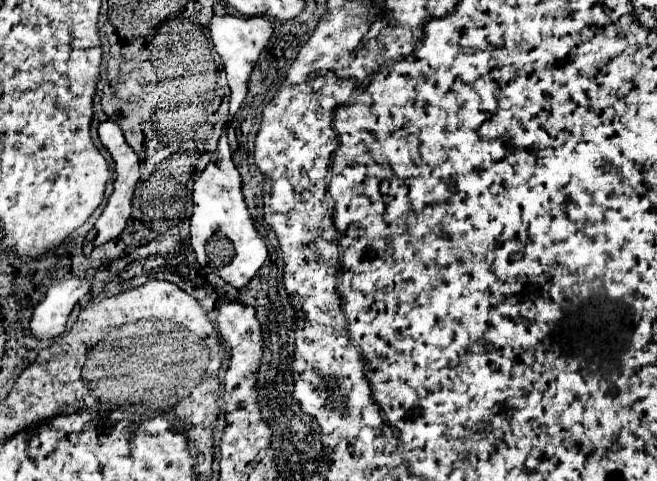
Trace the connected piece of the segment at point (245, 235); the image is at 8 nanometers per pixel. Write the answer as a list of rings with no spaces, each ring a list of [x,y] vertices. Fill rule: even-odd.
[[[226,130],[223,131],[216,153],[212,155],[210,163],[202,171],[202,175],[194,183],[192,191],[192,219],[190,219],[190,233],[192,233],[192,249],[196,251],[198,263],[204,267],[206,273],[214,273],[222,277],[226,283],[230,283],[236,289],[242,289],[256,271],[264,265],[268,251],[262,241],[262,237],[256,233],[252,217],[246,209],[244,197],[242,197],[242,179],[238,169],[234,167],[232,151],[228,145]],[[224,239],[230,241],[230,253],[226,255]]]

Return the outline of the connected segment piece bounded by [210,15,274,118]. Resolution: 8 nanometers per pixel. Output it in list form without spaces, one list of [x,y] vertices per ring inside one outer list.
[[[214,15],[212,17],[210,37],[214,41],[214,47],[216,47],[218,55],[222,57],[224,71],[226,71],[228,85],[230,85],[230,118],[233,118],[233,115],[238,112],[242,101],[244,101],[244,97],[246,97],[246,93],[248,93],[250,73],[252,73],[252,69],[254,69],[254,65],[256,65],[262,49],[270,43],[272,33],[274,33],[274,25],[266,17],[232,17],[232,15],[224,15],[224,17]]]

